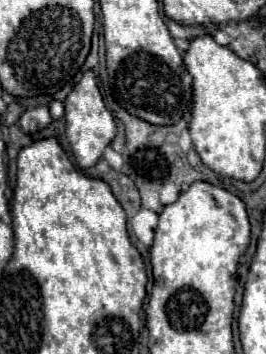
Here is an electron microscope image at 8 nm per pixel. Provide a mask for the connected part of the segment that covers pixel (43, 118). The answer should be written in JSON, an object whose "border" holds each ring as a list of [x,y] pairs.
{"border":[[[45,106],[23,112],[23,116],[19,120],[19,126],[25,134],[37,134],[39,130],[47,128],[49,124],[51,124],[51,114],[49,114],[49,108],[45,108]]]}

